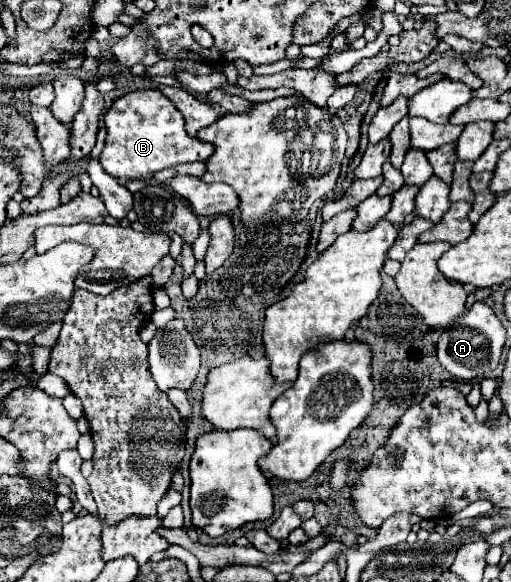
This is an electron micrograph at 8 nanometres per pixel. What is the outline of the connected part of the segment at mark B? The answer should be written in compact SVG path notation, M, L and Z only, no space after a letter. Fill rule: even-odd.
M138 89L138 91L130 91L126 95L118 97L112 103L112 107L106 111L104 125L106 125L108 135L106 135L106 145L100 153L100 163L106 169L106 173L110 173L116 179L126 179L126 181L142 179L148 173L156 173L156 171L162 171L166 167L178 165L178 163L202 161L214 153L212 143L202 143L200 139L194 139L186 133L182 113L178 113L174 103L168 97L164 97L162 93L158 93L156 89Z

